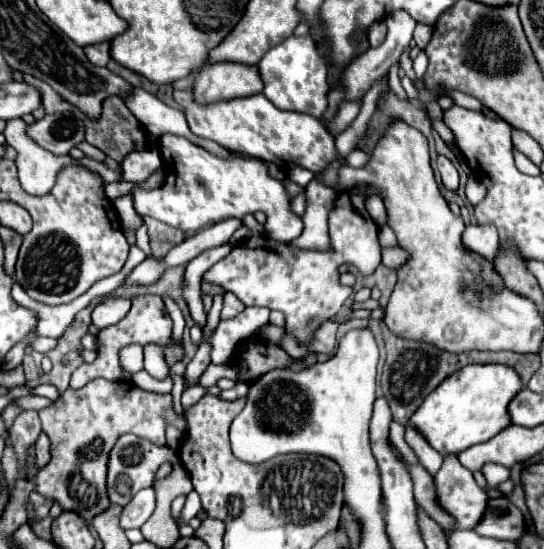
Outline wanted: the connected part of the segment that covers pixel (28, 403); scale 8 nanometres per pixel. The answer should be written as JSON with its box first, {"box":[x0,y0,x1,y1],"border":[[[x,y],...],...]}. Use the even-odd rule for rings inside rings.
{"box":[16,395,52,411],"border":[[[30,395],[16,399],[16,405],[18,405],[20,409],[36,409],[36,411],[40,411],[40,409],[44,409],[44,407],[50,407],[50,403],[52,403],[52,401],[46,399],[46,397],[30,397]]]}

